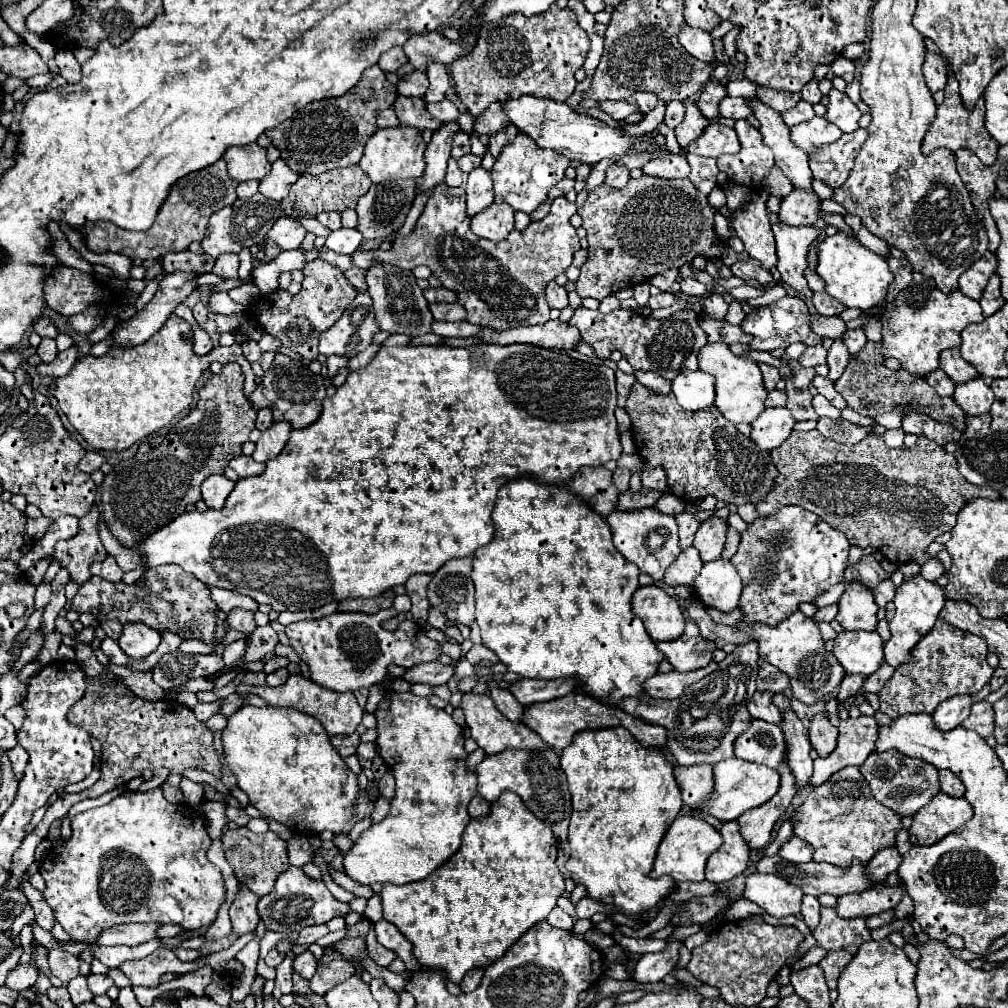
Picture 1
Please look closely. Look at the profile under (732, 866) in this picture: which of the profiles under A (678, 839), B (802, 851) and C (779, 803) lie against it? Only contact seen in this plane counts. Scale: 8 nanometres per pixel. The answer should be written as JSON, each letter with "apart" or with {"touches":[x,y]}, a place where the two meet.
{"A":{"touches":[712,853]},"B":"apart","C":{"touches":[742,835]}}

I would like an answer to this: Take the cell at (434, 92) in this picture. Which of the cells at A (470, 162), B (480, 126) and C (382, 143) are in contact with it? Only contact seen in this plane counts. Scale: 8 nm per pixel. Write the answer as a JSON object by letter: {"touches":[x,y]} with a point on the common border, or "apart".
{"A":"apart","B":"apart","C":"apart"}

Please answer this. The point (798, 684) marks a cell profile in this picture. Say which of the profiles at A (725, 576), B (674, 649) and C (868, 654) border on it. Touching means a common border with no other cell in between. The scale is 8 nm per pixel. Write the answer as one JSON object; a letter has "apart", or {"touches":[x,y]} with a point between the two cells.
{"A":{"touches":[699,600]},"B":{"touches":[702,634]},"C":{"touches":[838,662]}}

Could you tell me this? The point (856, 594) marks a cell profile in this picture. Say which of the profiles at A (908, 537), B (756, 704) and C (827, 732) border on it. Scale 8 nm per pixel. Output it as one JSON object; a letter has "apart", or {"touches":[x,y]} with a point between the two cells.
{"A":"apart","B":"apart","C":"apart"}

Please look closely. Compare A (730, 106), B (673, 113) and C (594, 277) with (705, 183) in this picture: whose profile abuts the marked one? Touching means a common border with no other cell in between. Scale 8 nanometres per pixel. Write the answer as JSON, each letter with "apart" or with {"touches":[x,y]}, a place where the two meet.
{"A":"apart","B":"apart","C":{"touches":[696,187]}}

